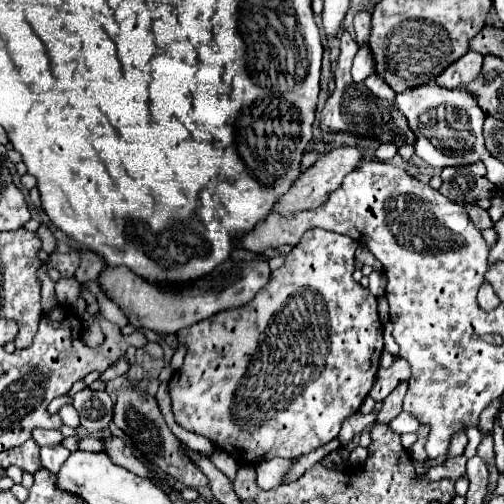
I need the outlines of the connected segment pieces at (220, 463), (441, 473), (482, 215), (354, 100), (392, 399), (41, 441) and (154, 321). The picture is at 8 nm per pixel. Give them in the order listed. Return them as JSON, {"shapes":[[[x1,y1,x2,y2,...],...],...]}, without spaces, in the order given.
{"shapes":[[[215,451,211,457,211,463,219,469,219,471,223,471,227,477,229,477,229,481,233,481,235,479,235,473,237,473,237,461,229,455,229,453,223,453,223,451]],[[464,455,447,457,444,463,429,468,423,475,416,475,416,479,418,481,437,481,446,478,456,482,465,475,467,460]],[[467,205,467,211,469,211,469,217,473,221,473,225,479,229,479,231,485,231,485,229,491,229,493,227,493,221,489,217,487,211,479,209,477,205]],[[343,31,339,41,341,41,341,53,339,53,337,69,335,69,335,89,333,89,331,97,327,99,323,111,321,111,321,117,319,117,321,129,323,131,351,131,351,133,365,135,365,137,377,137,383,143,395,141,399,147,403,145,403,141,413,145,415,135,407,127,407,121,401,115,401,111,393,109,383,99,373,99,373,95,361,83,353,83,353,79,351,79,351,65,353,65,353,57,359,51,357,41,353,41,349,31]],[[401,383,389,397,385,397,383,409,377,415,377,421,379,423,389,423,391,419,395,419,401,413,401,405,403,405,405,391,407,391,407,383]],[[33,429,33,439,37,441,37,445,57,445,63,435,59,431,47,431,47,429]],[[227,261,207,277,201,277,201,281,185,285,181,291,165,291,161,287,153,287,127,267,105,267,101,271,99,285,107,293,107,297,129,315,131,325,159,333,177,333,179,329,195,325,197,321,203,321,219,311,245,305,265,285,269,285,269,277,271,269,265,261]]]}

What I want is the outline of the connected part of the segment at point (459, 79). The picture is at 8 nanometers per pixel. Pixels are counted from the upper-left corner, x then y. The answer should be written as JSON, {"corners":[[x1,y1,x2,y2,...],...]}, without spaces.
{"corners":[[469,51,465,57,449,65,441,77,437,77,437,85,445,89,463,89,465,85,473,83,483,73,483,55]]}

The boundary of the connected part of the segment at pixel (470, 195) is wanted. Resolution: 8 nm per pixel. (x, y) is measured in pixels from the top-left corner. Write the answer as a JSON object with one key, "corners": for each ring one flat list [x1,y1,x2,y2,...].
{"corners":[[483,163,467,167,445,167,441,171,441,189,439,193,457,203,475,203,479,199,489,199,495,191,485,177]]}

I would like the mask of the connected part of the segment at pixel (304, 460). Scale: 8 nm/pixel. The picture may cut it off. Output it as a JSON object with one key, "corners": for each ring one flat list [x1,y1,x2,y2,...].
{"corners":[[338,438,333,439,327,445,323,445,323,447,319,447,319,449,315,449,315,451,311,451,311,453,307,453,307,455,301,455,299,459,297,459,297,463,293,465,293,469,291,469,291,473,287,475,287,479,285,479,285,483,291,483,291,481,295,481,301,473,305,473,307,469,311,469,321,457,325,457,327,453,331,453,331,451,335,451,341,446]]}

